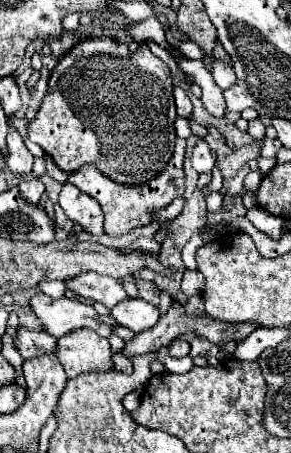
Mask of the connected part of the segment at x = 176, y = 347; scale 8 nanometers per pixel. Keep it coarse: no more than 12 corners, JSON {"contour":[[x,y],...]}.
{"contour":[[174,339],[168,349],[172,357],[186,357],[190,343]]}

